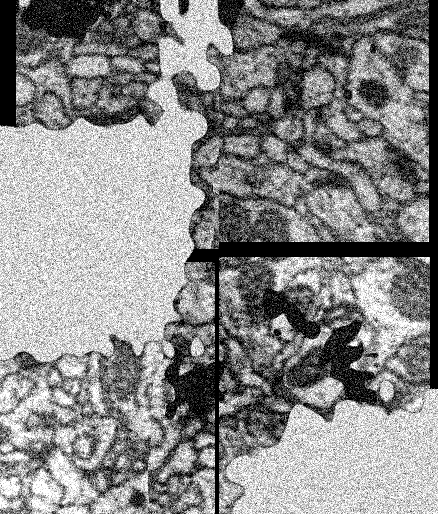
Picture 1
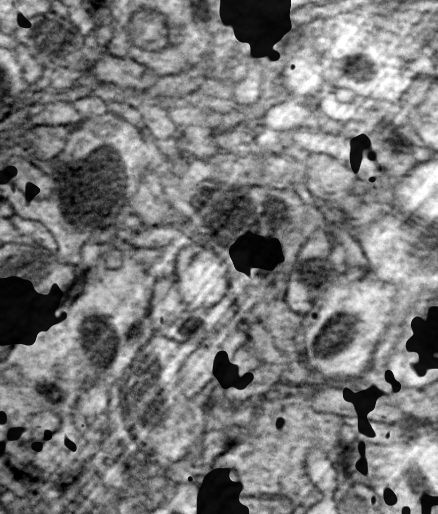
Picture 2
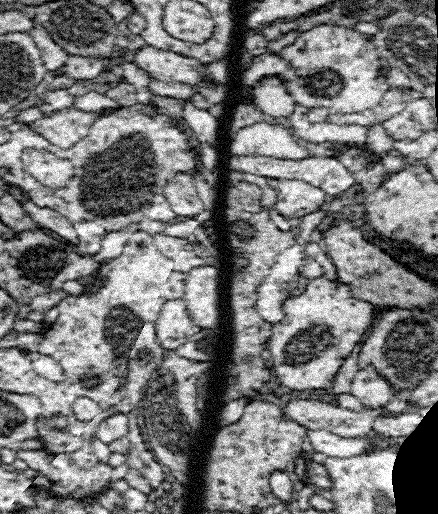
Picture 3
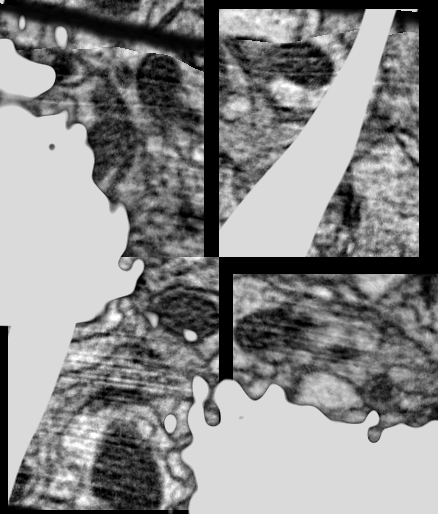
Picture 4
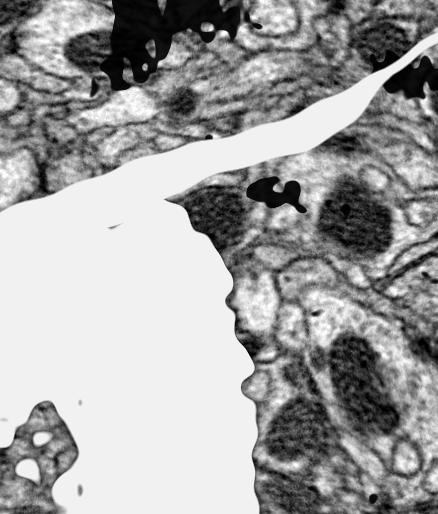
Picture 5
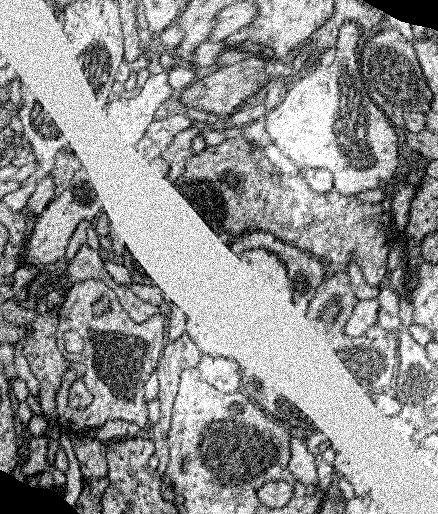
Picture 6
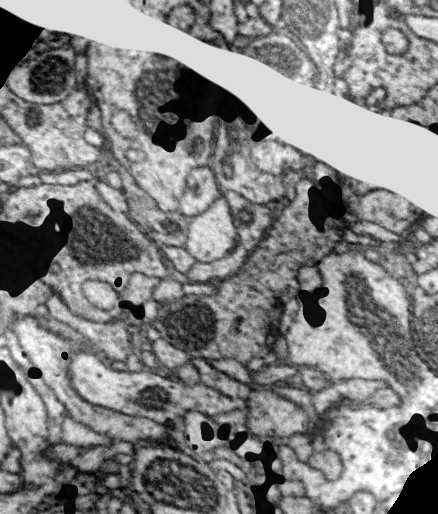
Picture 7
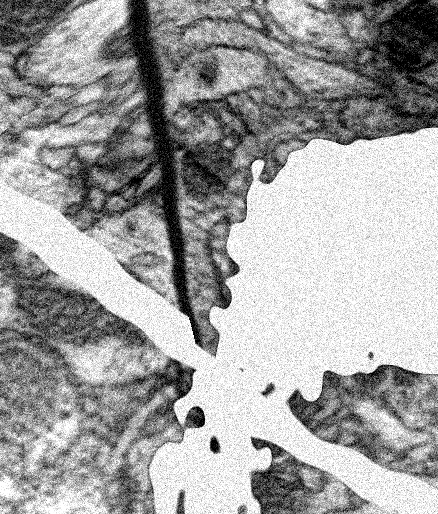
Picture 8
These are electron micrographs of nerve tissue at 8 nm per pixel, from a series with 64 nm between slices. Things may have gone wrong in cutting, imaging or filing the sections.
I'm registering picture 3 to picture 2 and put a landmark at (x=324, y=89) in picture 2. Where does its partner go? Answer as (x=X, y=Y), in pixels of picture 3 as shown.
(x=296, y=109)

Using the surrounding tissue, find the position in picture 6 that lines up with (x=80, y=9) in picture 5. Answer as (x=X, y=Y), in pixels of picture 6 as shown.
(x=71, y=30)

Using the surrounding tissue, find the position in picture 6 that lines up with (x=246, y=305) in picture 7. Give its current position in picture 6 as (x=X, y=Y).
(x=249, y=190)

